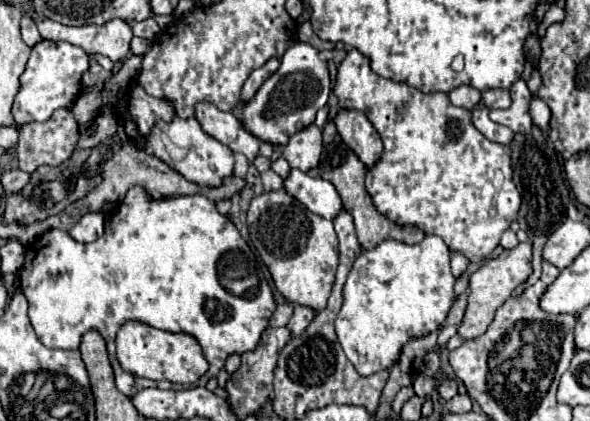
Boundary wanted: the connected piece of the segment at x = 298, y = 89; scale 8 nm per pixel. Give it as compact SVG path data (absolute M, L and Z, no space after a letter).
M296 43L282 55L280 69L264 81L248 103L240 101L236 111L248 133L274 147L284 147L296 131L314 123L316 111L328 101L330 87L330 73L326 63L318 57L318 51L308 43Z

